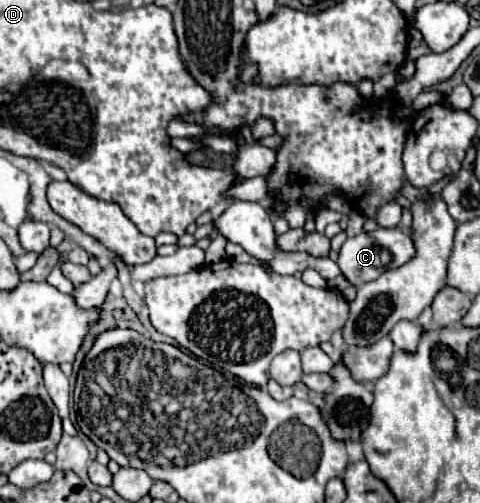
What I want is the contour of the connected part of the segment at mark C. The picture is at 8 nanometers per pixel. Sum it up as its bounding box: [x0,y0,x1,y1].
[338,229,414,287]

